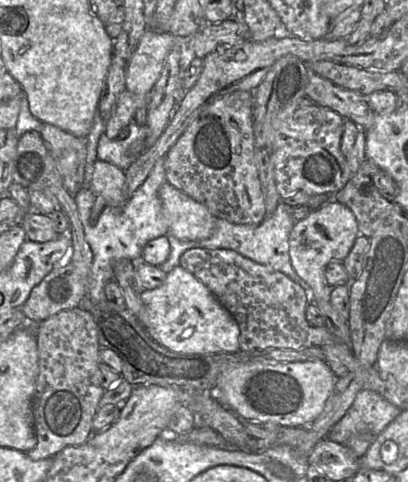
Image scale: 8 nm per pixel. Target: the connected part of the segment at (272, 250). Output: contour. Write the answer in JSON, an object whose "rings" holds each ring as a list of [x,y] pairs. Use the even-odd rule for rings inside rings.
{"rings":[[[280,203],[276,210],[267,216],[261,223],[256,225],[232,224],[224,219],[216,218],[215,231],[211,237],[201,241],[180,241],[167,234],[171,252],[168,259],[159,266],[161,270],[168,273],[177,266],[180,266],[180,257],[188,250],[194,248],[220,248],[233,250],[240,255],[267,268],[281,272],[291,280],[299,284],[306,292],[308,302],[314,301],[312,289],[302,280],[292,266],[289,255],[289,237],[296,224],[293,218],[294,207]]]}

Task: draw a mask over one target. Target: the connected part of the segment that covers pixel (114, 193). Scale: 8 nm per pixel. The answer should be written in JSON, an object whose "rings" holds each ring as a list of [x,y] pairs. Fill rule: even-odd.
{"rings":[[[99,159],[94,163],[90,189],[96,196],[102,196],[110,207],[123,207],[129,199],[125,171]]]}

